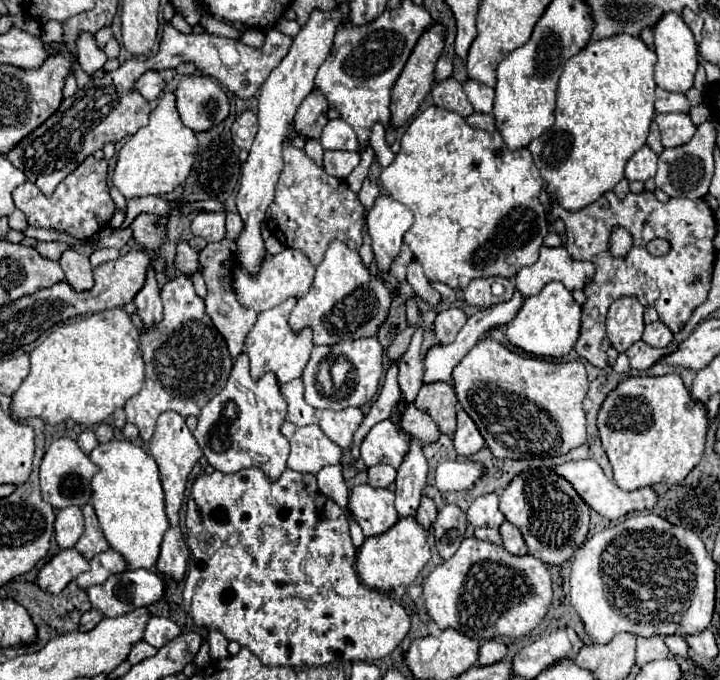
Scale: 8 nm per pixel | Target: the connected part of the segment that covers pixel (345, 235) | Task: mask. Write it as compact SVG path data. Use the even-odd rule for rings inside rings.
M289 139L283 143L283 161L285 165L275 187L275 199L265 217L269 231L281 241L281 245L303 251L313 265L323 261L329 243L335 239L347 243L351 249L359 249L365 207L361 207L349 185L327 175L305 155L305 151L293 147Z

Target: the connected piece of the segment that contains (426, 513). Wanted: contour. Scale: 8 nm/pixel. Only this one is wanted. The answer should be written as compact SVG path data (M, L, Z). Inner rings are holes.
M423 495L423 497L421 497L421 503L419 503L419 507L417 507L417 513L415 513L417 523L423 525L425 529L429 529L431 523L433 523L433 519L435 519L435 515L437 515L435 501L433 501L431 497L425 497L425 495Z

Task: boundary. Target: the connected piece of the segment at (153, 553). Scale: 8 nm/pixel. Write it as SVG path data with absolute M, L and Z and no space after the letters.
M127 439L97 445L89 457L95 465L99 465L99 473L93 477L91 503L105 539L115 551L125 555L129 567L151 569L159 557L163 533L169 529L155 459Z

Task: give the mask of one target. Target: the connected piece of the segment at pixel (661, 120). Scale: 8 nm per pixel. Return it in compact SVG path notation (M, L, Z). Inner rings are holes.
M657 113L655 121L661 131L663 147L685 145L695 135L695 125L687 113L665 113L665 115Z

